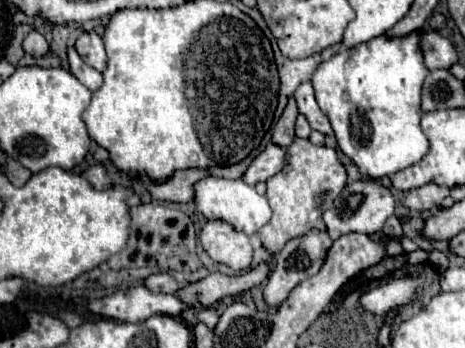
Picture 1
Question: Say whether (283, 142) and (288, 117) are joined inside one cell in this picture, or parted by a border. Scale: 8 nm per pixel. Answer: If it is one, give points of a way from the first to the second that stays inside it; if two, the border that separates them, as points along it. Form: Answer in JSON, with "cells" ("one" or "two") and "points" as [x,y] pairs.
{"cells":"one","points":[[280,129]]}

